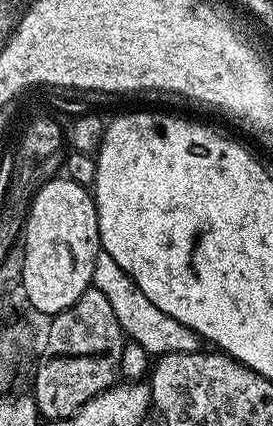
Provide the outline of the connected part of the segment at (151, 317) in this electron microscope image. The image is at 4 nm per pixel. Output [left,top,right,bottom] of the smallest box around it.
[92,249,201,356]

